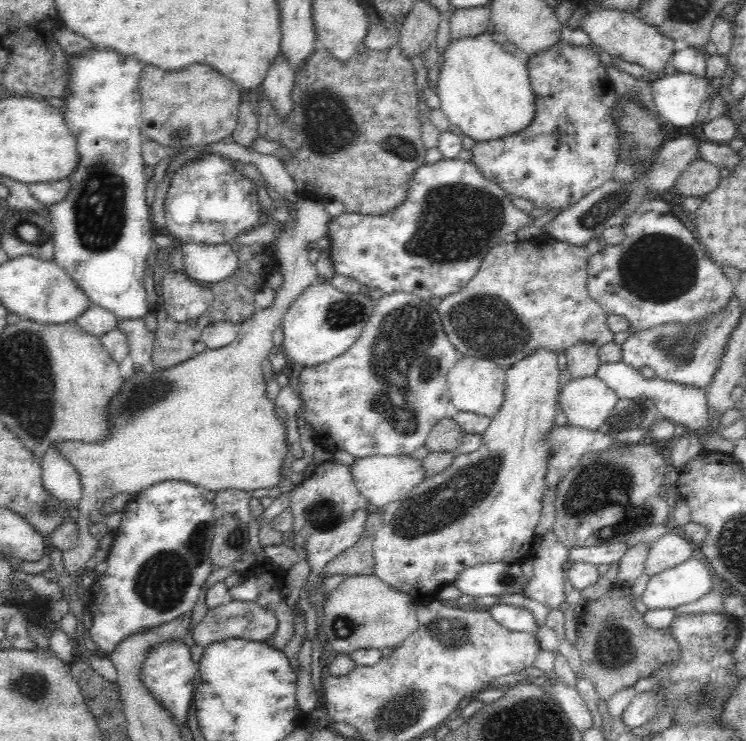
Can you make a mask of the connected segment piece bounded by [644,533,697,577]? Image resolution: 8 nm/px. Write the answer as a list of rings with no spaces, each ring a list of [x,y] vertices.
[[[665,533],[649,546],[644,574],[651,577],[672,568],[688,560],[692,556],[692,551],[697,551],[697,546],[688,543],[678,534]]]

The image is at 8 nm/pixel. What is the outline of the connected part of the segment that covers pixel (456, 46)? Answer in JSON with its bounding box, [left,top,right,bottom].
[436,33,534,142]

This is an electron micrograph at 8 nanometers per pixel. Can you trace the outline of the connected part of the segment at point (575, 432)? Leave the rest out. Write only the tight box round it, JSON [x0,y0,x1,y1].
[542,423,612,490]

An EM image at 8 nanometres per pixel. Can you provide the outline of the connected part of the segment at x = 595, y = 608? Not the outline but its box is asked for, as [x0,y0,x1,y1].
[575,586,681,704]

